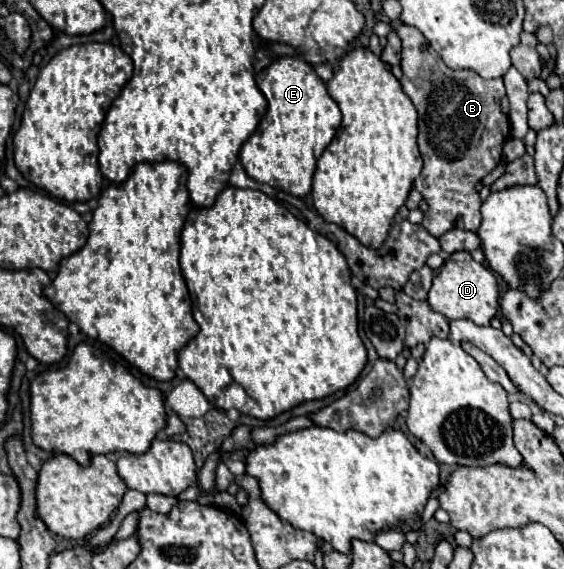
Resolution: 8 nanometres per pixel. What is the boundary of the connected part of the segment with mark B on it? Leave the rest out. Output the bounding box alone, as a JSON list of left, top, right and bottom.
[395,25,511,237]

